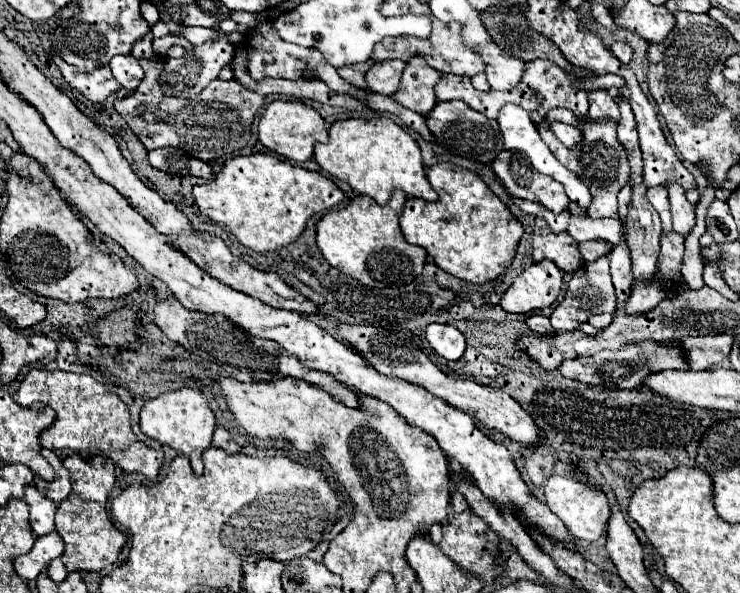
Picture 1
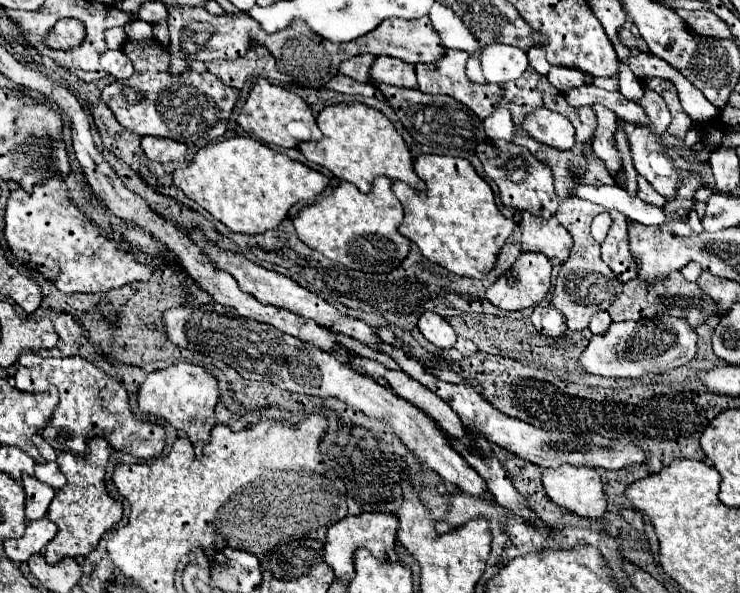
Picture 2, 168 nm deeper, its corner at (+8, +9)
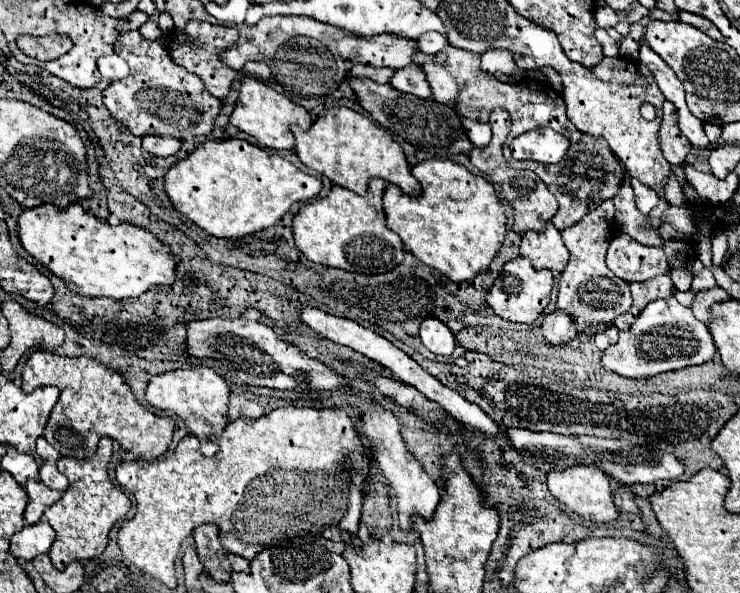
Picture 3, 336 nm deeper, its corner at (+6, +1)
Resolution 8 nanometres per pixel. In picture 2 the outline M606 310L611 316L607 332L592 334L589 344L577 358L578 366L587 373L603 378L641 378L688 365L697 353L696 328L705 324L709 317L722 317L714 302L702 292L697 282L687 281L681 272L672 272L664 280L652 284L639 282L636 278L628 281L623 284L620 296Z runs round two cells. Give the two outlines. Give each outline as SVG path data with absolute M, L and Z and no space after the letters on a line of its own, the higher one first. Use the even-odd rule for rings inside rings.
M672 272L664 280L652 284L639 282L636 278L628 281L623 284L620 296L606 310L611 316L611 322L641 321L668 315L685 319L694 328L701 327L709 317L722 317L714 302L702 292L697 282L687 281L681 272Z
M654 317L641 321L611 322L607 332L592 334L589 344L577 358L587 373L603 378L641 378L663 374L689 364L697 353L696 328L678 317Z

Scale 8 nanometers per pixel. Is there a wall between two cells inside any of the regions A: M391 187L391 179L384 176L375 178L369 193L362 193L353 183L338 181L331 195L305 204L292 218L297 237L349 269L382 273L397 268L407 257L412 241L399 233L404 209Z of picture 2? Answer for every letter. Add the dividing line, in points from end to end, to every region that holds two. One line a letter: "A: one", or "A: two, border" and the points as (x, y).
A: one

